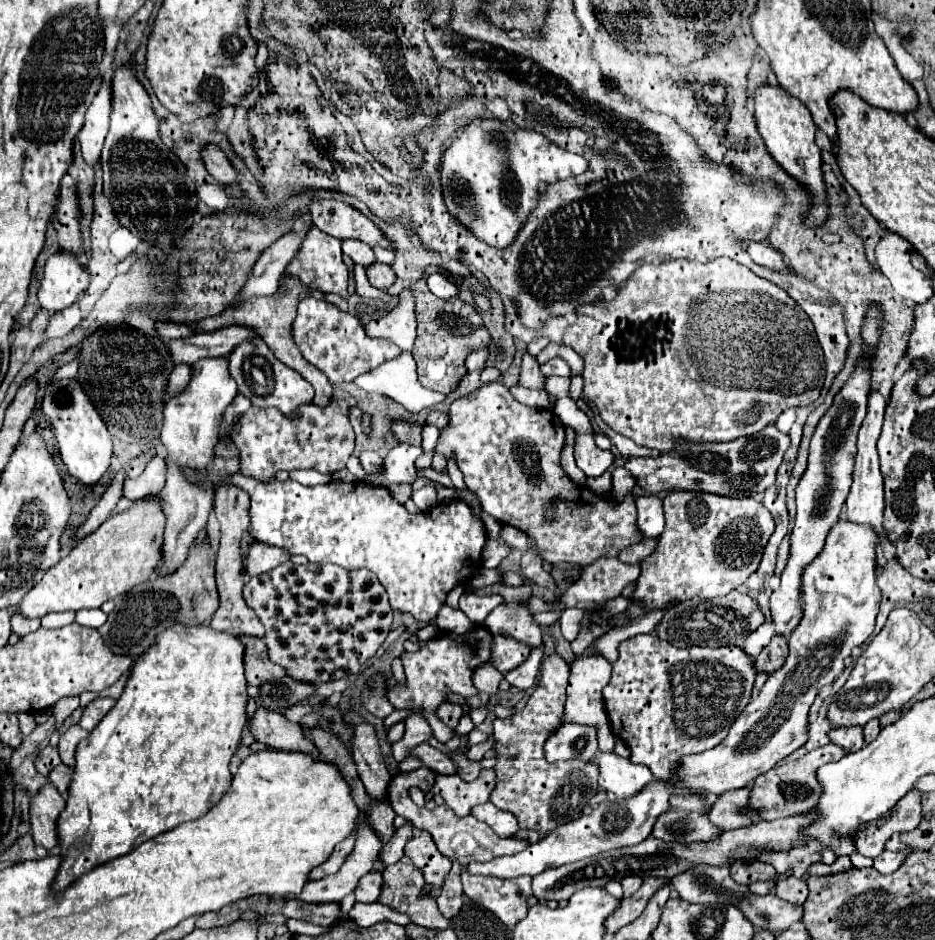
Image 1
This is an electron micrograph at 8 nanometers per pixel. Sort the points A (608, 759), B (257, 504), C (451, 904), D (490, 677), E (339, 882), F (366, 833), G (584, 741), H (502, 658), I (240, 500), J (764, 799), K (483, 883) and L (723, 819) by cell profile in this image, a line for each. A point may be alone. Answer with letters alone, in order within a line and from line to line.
A
B
C
D
E F
G
H
I
J
K
L

